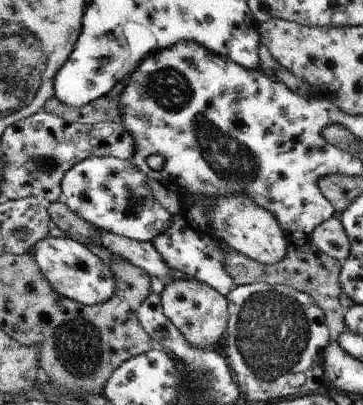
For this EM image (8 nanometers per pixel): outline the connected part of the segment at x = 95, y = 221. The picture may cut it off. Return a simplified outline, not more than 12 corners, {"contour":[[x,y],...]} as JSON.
{"contour":[[92,157],[62,202],[93,227],[151,241],[171,225],[130,159]]}

